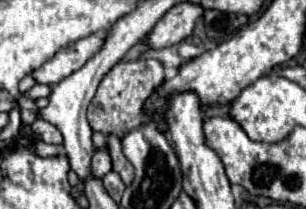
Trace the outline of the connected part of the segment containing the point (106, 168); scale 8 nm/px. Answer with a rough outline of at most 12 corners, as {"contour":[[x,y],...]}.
{"contour":[[107,149],[95,151],[91,169],[103,177],[113,169]]}

